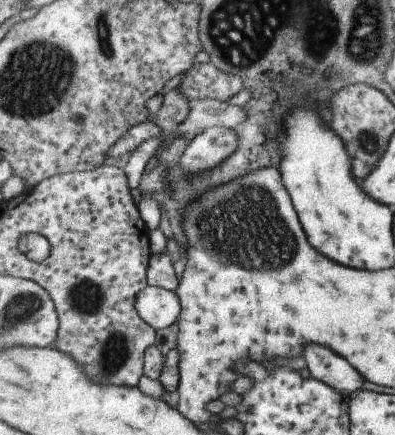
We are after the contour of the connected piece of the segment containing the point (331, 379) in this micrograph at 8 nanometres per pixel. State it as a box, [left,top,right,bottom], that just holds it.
[303,345,365,397]

